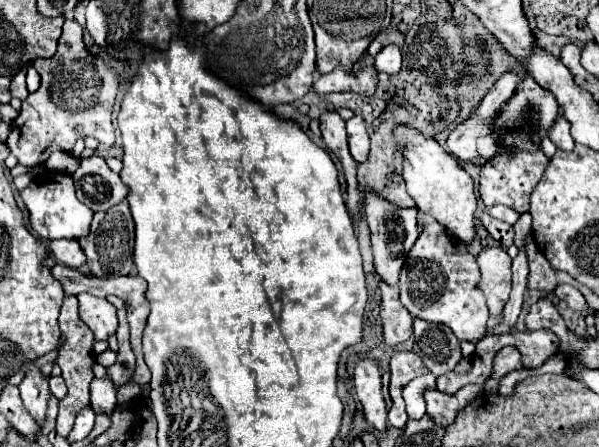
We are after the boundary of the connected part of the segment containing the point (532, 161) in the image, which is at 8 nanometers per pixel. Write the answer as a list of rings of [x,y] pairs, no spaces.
[[[517,130],[515,136],[515,146],[509,142],[505,148],[499,150],[495,158],[491,158],[485,168],[481,170],[481,180],[479,180],[479,194],[485,206],[495,206],[495,204],[505,204],[519,214],[529,210],[529,196],[533,188],[539,184],[545,168],[547,168],[547,156],[543,154],[539,146],[539,138],[531,140],[525,134],[527,130]]]

